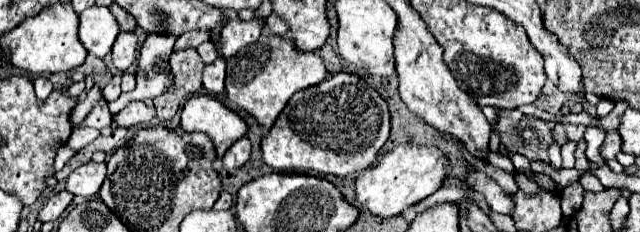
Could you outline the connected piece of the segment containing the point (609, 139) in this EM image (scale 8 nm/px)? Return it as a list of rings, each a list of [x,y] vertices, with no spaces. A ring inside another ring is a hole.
[[[606,129],[606,139],[600,147],[600,157],[602,159],[614,159],[616,153],[620,151],[620,145],[622,145],[622,139],[618,139],[618,133],[614,129]]]

